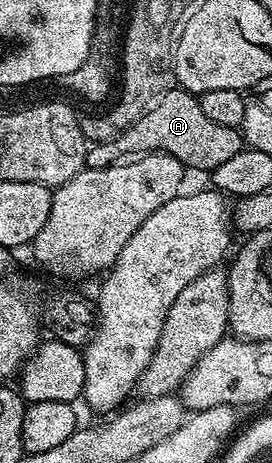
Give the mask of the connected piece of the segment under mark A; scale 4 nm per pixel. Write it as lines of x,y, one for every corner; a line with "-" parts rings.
174,88
170,92
166,92
166,96
162,96
162,100
158,100
158,104
150,107
134,125
126,128
112,141
89,145
86,162
93,170
105,170
107,166
117,165
129,156
155,152
174,156
189,171
205,170
205,172
211,172
226,160
232,159
240,149
242,149
242,134
239,129
226,128
226,124
214,124
214,120
209,120
202,112
200,99
197,95
190,93
189,90

